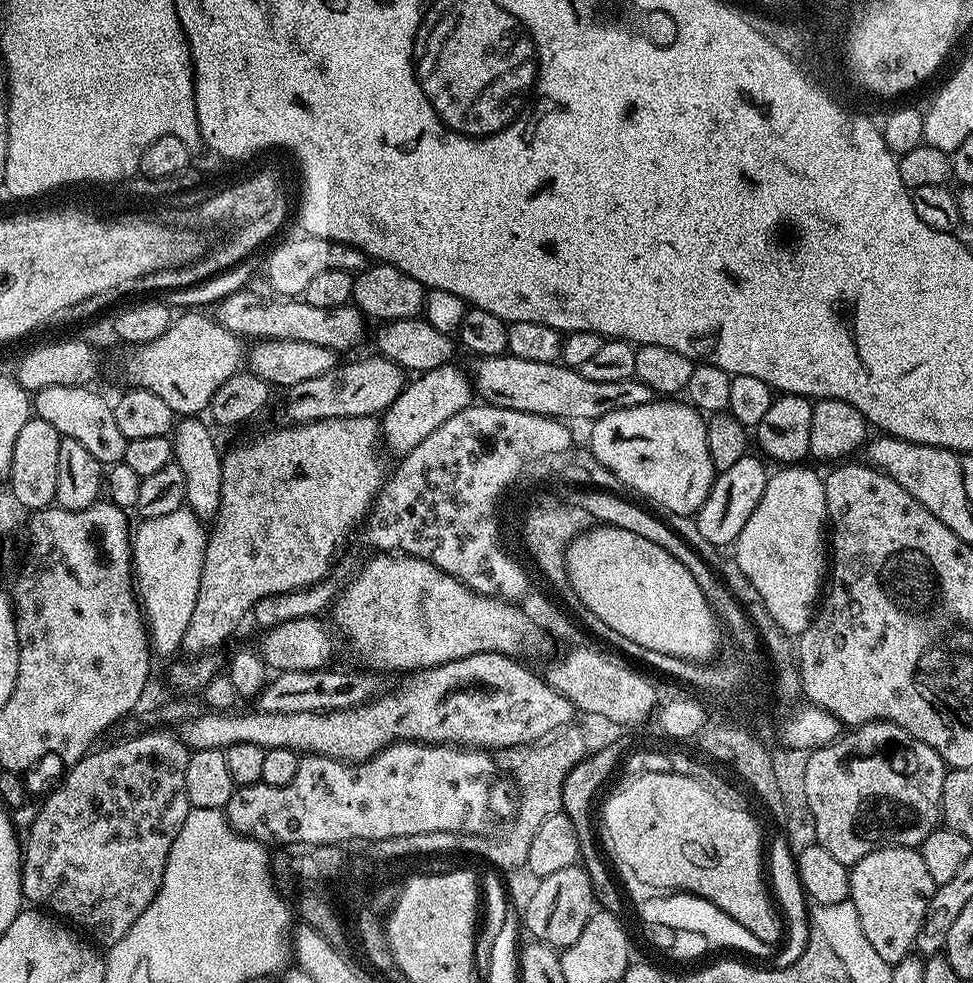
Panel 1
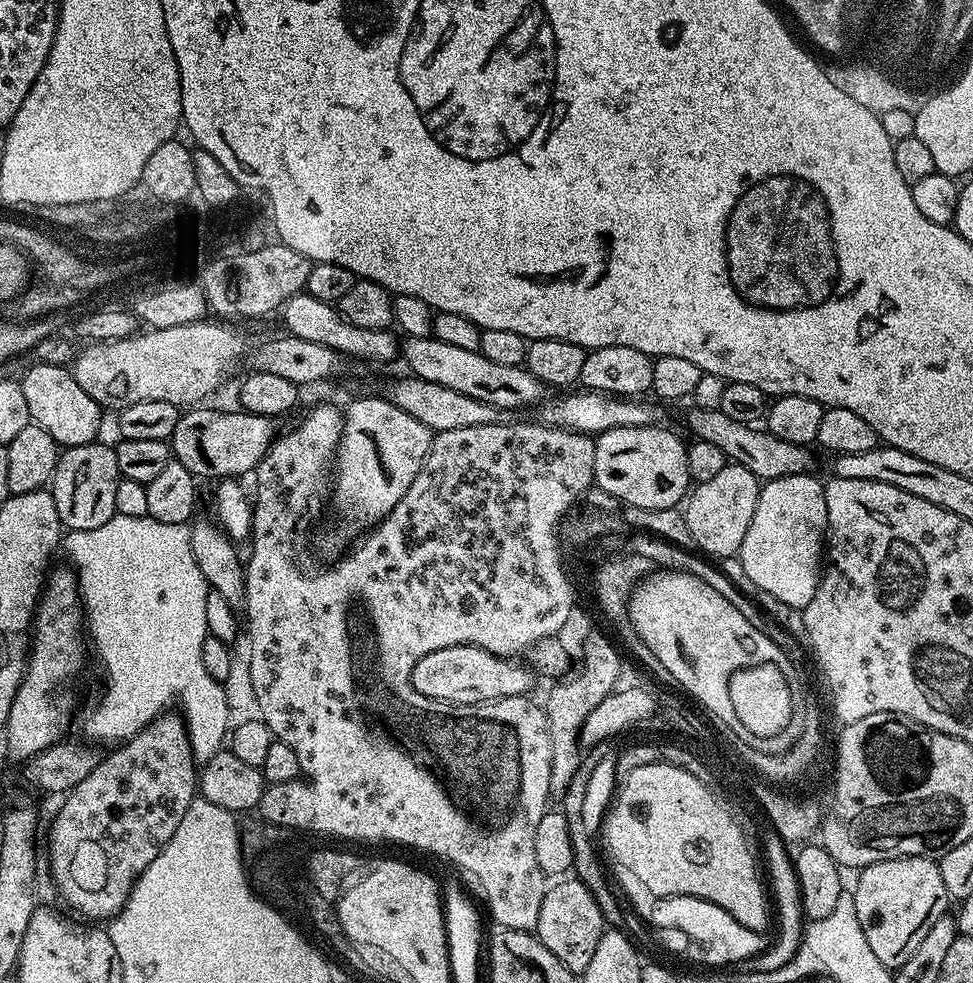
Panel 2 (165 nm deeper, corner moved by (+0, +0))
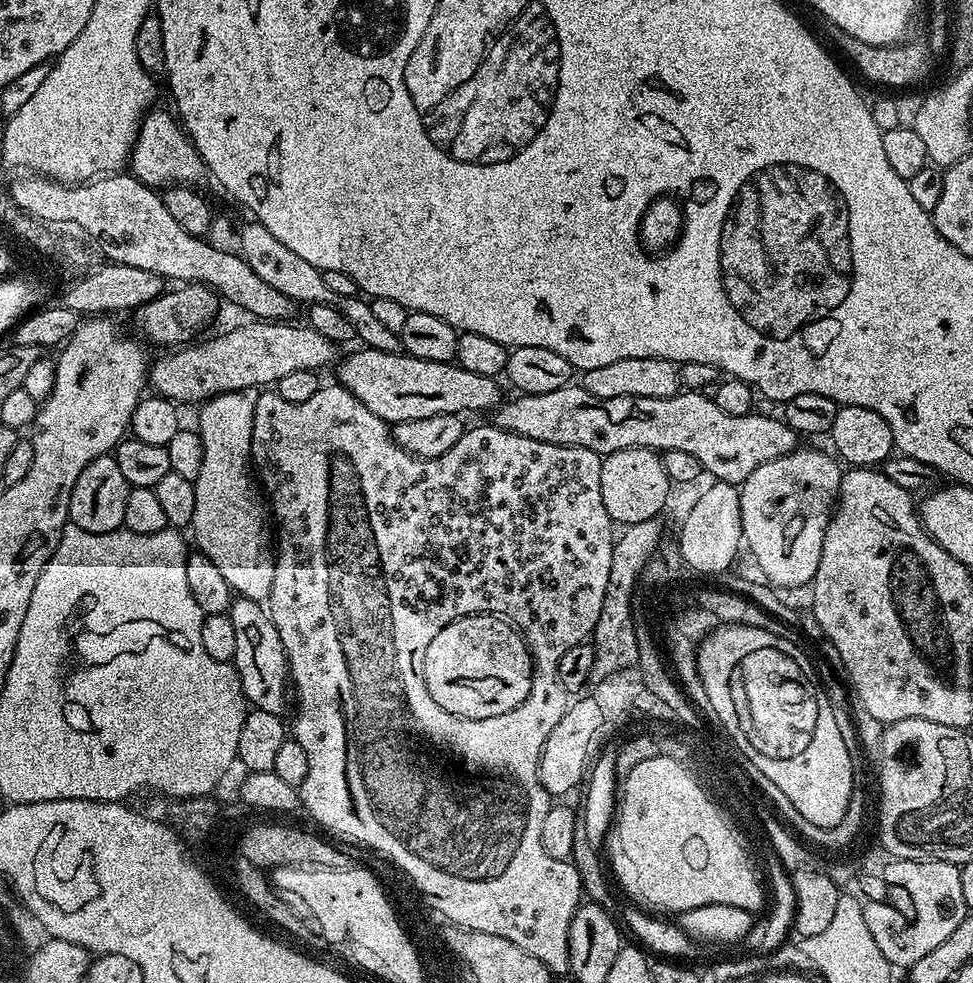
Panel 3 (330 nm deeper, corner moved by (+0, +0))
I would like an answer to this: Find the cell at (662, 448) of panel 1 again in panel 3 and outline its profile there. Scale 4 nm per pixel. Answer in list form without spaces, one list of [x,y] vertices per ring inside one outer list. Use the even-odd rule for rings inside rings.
[[[651,448],[618,450],[602,459],[602,506],[617,525],[627,526],[657,519],[668,500],[670,481],[664,461]]]

